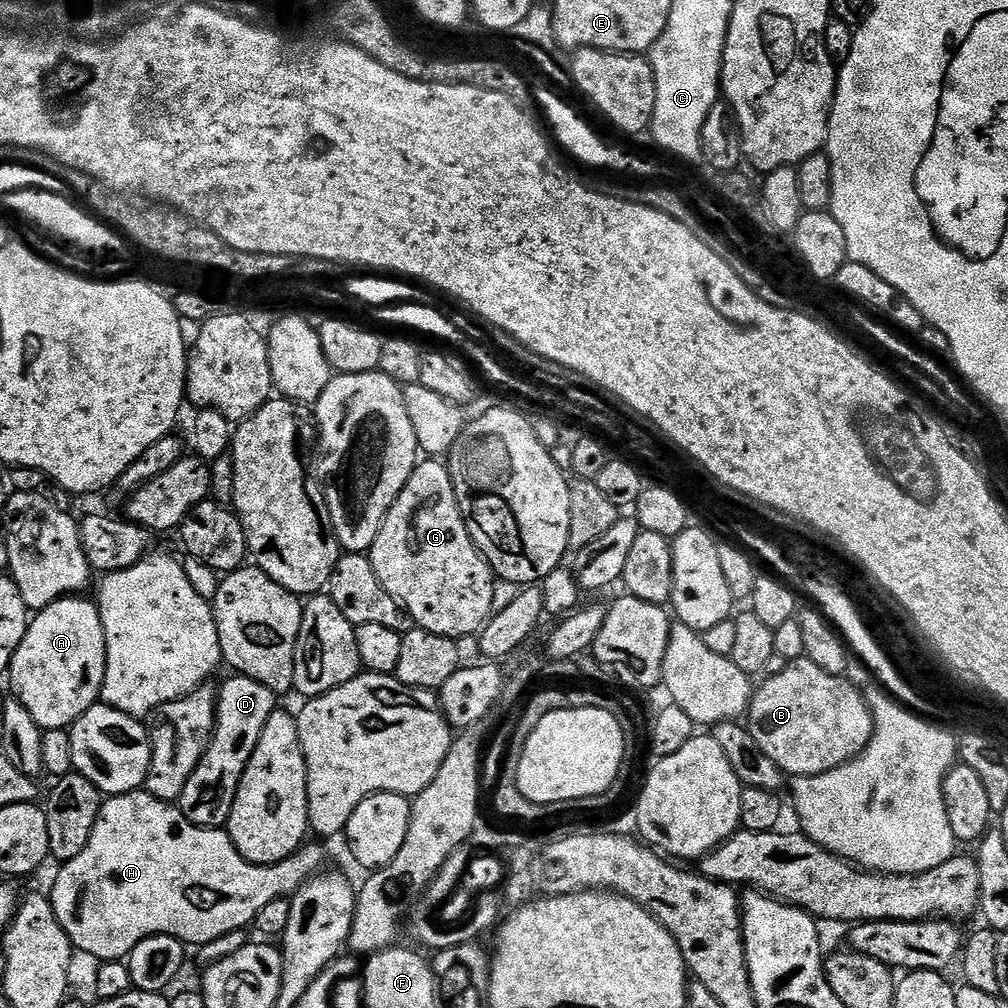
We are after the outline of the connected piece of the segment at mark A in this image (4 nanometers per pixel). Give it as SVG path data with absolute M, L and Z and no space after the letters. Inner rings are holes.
M73 594L39 609L29 619L26 634L6 673L6 679L12 683L11 695L22 702L26 710L30 710L30 718L34 718L41 730L71 729L76 720L100 700L100 691L106 678L106 634L102 630L99 607L84 598L83 595Z

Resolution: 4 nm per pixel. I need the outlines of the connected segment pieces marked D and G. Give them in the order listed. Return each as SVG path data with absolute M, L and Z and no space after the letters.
M239 674L229 677L218 688L216 729L210 746L206 754L202 754L194 774L190 774L178 801L181 814L199 828L224 828L227 825L230 810L234 810L234 798L242 782L242 774L248 769L250 754L254 754L270 714L278 708L276 693L262 686L262 682L254 682L254 678Z
M424 458L417 463L410 482L386 514L382 530L378 530L378 538L374 538L370 559L374 574L378 574L378 582L386 586L386 594L412 615L415 627L424 628L430 634L449 636L454 641L459 641L460 636L475 637L493 613L497 577L484 555L474 546L470 530L466 530L448 465L439 459Z

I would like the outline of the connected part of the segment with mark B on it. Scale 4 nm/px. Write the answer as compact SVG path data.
M807 658L802 660L789 660L783 665L781 672L776 672L764 685L757 687L752 693L752 701L748 704L746 713L746 727L748 733L754 738L754 742L758 742L758 747L762 750L762 754L766 754L766 758L770 758L770 762L774 762L789 777L798 776L817 776L818 774L826 774L830 770L834 770L838 766L853 760L862 749L870 742L872 737L872 712L868 708L868 701L863 691L859 692L854 685L844 676L835 676L834 674L826 674L826 670L822 670L822 666L814 666L814 662L810 662Z

